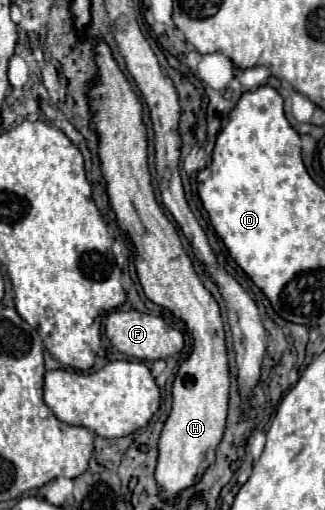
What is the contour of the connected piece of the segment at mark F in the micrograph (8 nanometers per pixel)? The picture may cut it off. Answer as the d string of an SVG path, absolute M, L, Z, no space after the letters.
M115 310L115 312L111 312L105 320L105 336L125 356L133 356L137 360L147 360L147 362L153 362L153 360L159 360L159 358L169 358L183 348L181 332L169 328L163 322L163 318L139 314L135 310L129 310L129 312Z

